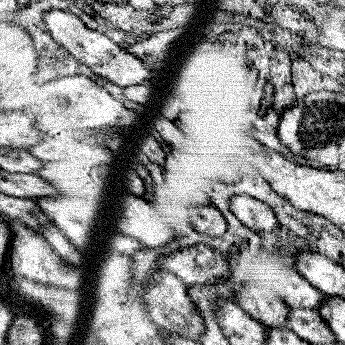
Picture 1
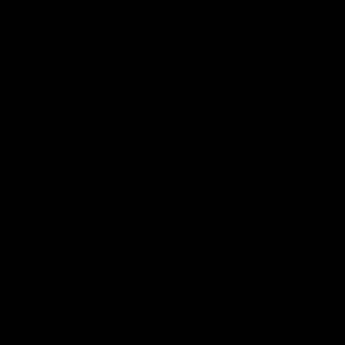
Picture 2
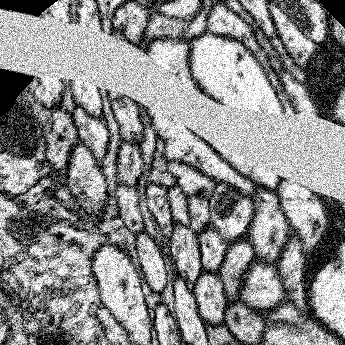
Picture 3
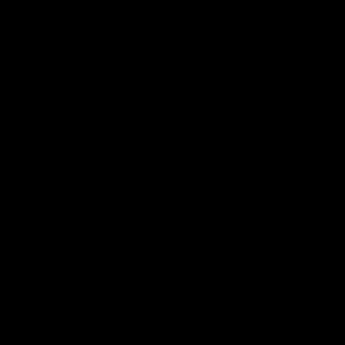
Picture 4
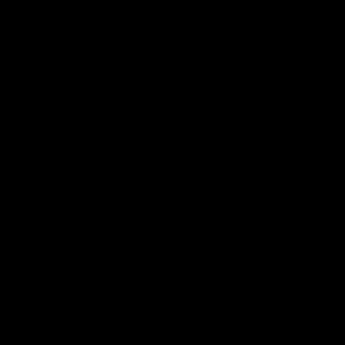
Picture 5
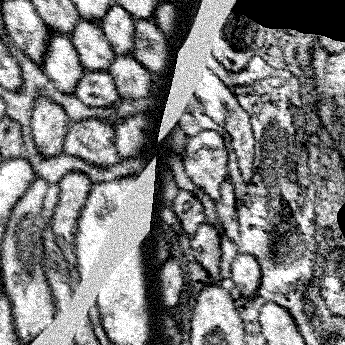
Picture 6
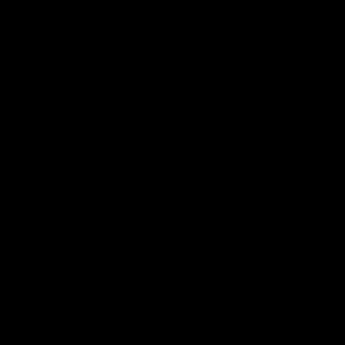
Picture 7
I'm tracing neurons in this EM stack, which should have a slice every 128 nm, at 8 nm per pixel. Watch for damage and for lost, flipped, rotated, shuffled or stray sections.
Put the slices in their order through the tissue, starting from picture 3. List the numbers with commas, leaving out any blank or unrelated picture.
3, 1, 6

